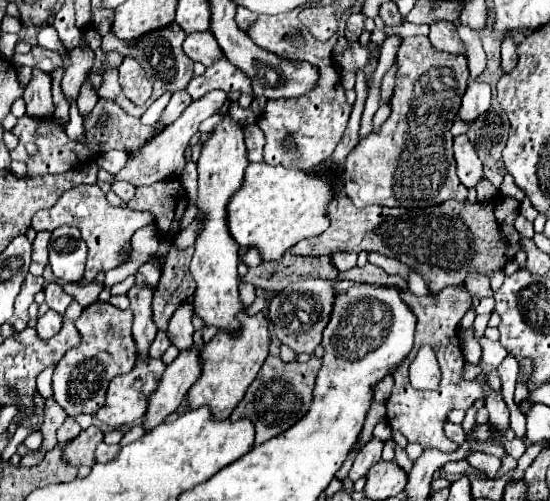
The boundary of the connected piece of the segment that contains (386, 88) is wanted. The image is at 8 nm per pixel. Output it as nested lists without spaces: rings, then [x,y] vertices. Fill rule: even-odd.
[[[393,63],[393,67],[385,73],[385,77],[381,81],[381,101],[379,103],[383,103],[383,105],[389,105],[389,99],[393,97],[393,83],[395,83],[393,75],[395,73],[397,73],[397,63]]]

